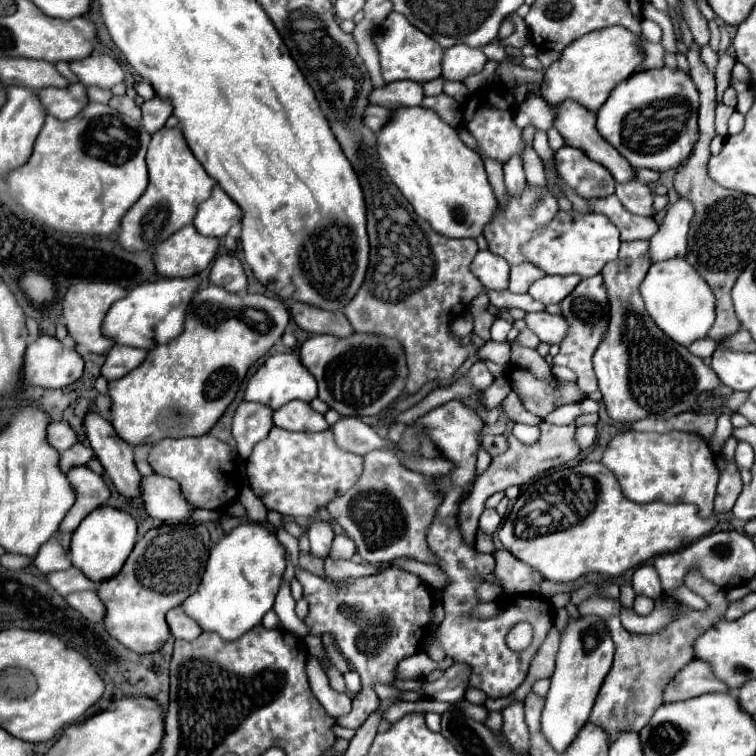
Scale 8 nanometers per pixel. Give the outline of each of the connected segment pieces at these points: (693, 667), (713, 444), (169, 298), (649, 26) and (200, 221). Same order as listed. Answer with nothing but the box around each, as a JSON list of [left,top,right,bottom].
[[664,660,728,702],[710,414,732,454],[102,276,200,348],[642,20,662,42],[194,186,242,238]]

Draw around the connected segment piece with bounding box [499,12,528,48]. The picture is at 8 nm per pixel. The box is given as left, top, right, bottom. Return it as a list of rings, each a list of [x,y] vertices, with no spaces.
[[[512,12],[510,18],[512,18],[514,24],[516,24],[516,32],[513,32],[510,37],[500,40],[499,45],[503,47],[514,46],[514,48],[522,48],[522,44],[528,42],[528,28],[526,28],[524,20],[522,20],[516,12]]]

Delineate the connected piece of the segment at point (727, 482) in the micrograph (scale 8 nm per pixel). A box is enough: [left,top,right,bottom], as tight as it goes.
[714,460,742,514]

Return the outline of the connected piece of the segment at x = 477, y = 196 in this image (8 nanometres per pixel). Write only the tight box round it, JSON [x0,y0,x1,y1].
[376,106,498,238]

